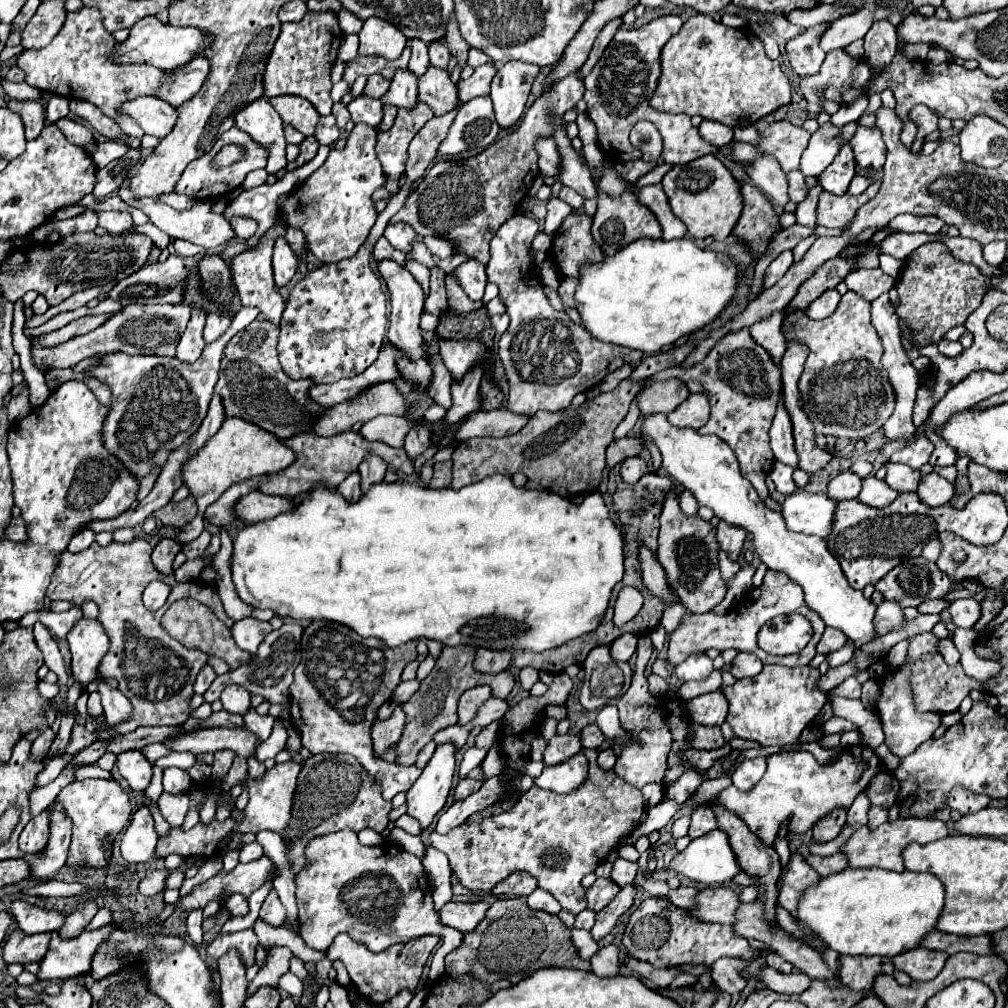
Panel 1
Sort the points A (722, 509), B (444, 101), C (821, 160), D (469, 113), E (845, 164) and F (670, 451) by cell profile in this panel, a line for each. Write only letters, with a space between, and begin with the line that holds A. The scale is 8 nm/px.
A F
B
C
D
E

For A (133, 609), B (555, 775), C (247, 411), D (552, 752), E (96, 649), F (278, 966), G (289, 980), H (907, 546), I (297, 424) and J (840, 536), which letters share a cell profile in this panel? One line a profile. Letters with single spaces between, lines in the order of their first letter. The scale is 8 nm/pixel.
A
B
C I
D
E
F
G
H J

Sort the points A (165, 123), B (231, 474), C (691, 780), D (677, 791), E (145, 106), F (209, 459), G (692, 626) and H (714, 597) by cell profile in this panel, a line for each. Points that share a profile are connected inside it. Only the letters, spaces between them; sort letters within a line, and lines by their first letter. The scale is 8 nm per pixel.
A E
B F
C D
G
H

